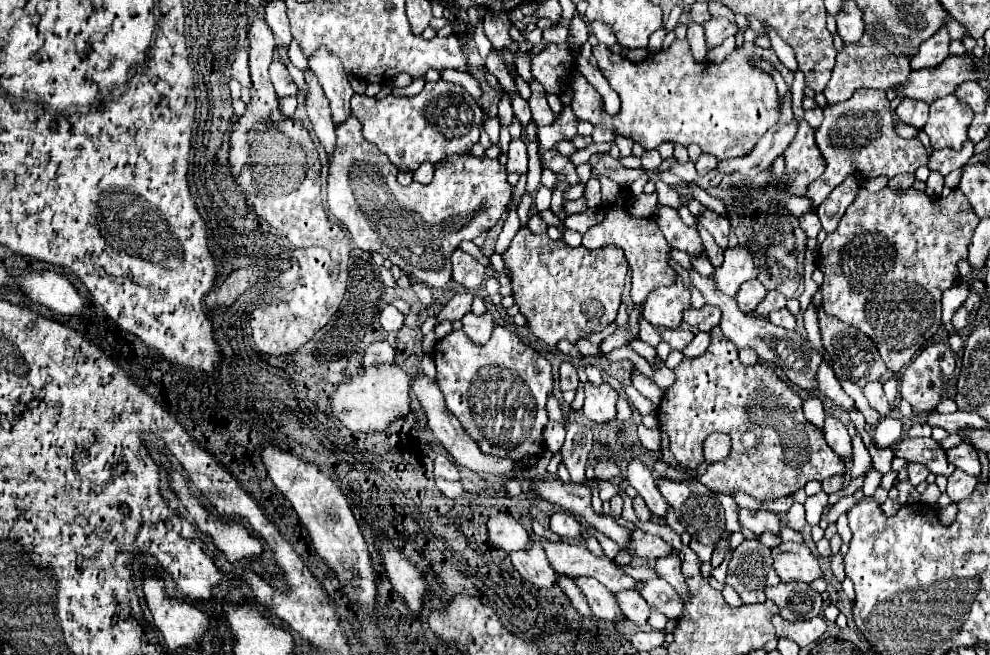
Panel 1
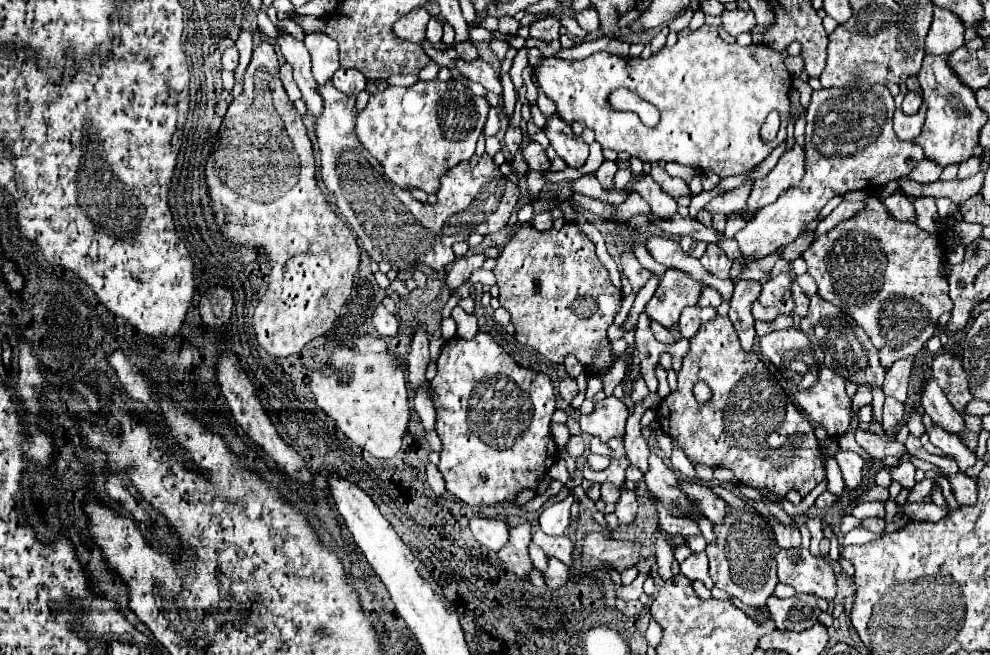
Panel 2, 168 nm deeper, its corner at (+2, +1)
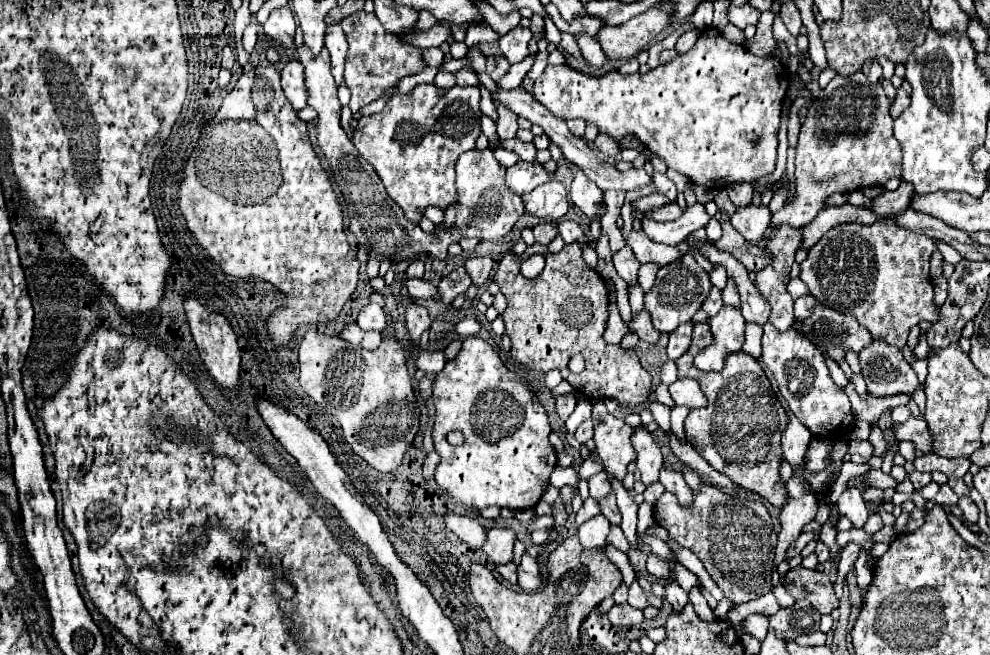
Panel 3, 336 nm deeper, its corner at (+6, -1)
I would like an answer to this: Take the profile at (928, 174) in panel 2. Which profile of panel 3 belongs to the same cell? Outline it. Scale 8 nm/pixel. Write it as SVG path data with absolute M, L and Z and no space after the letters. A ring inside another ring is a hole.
M900 183L896 191L884 191L880 199L872 201L872 213L878 217L896 217L898 213L908 209L908 199L912 199L912 185Z

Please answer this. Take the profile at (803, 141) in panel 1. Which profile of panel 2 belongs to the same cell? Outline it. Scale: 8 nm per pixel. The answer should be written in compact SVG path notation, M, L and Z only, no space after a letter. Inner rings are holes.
M794 143L794 147L780 157L776 167L764 179L754 181L746 209L750 211L750 215L754 215L764 205L776 201L780 193L790 189L790 185L798 185L802 177L804 177L804 147Z

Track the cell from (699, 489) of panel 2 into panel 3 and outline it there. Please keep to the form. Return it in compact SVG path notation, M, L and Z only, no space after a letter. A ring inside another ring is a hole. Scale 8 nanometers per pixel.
M664 465L660 469L660 483L666 487L666 491L672 491L680 499L680 503L684 503L684 505L692 503L692 491L686 485L684 477L680 475L680 471L674 471L674 469Z

